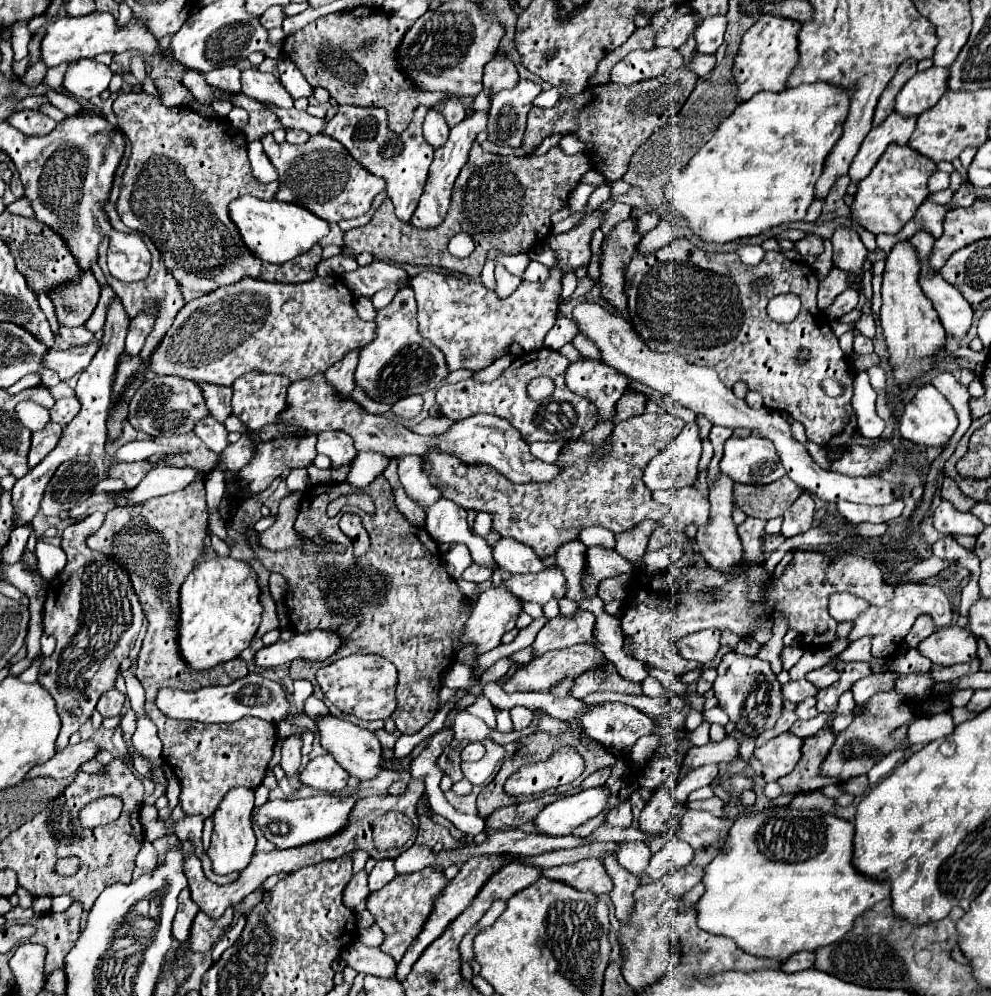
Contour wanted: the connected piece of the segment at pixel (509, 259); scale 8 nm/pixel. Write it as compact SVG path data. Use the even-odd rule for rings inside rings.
M520 253L512 256L501 255L497 258L497 261L506 267L511 274L518 277L522 277L526 265L530 263L530 259L526 253ZM524 263L524 265L522 265Z

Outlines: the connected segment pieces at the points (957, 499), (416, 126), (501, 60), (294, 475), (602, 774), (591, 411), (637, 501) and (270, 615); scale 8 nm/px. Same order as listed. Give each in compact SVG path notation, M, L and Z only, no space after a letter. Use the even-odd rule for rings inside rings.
M944 477L940 495L942 495L942 499L948 499L948 501L954 503L956 507L960 507L962 511L970 511L970 505L972 505L972 503L968 503L966 497L962 497L962 493L960 493L960 489L958 489L958 485L956 485L956 481L954 481L952 477Z
M270 105L270 109L274 109L274 113L278 115L278 119L282 121L282 125L286 129L288 127L290 129L302 129L302 131L310 133L310 137L324 133L324 135L340 141L364 169L386 179L386 183L388 183L386 193L394 203L396 217L400 221L408 221L412 217L412 213L418 205L418 199L422 197L428 167L430 167L432 155L434 155L434 147L430 147L422 137L422 107L416 107L410 127L402 133L394 133L388 127L388 115L386 115L386 109L382 109L382 107L340 105L338 113L330 121L312 117L306 111L278 109L274 105Z
M498 51L490 63L486 63L484 71L484 91L488 95L500 91L500 89L510 89L518 81L518 71L514 61L508 57L508 53Z
M306 469L290 471L290 475L288 475L288 489L290 491L306 491L308 485L310 485L310 477L308 477Z
M604 767L602 771L596 771L596 773L592 773L588 779L584 779L584 781L582 781L582 785L573 788L571 791L567 792L567 795L572 795L578 791L586 790L588 787L598 787L598 785L604 785L608 777L610 777L610 767Z
M538 349L530 353L522 353L514 363L492 383L474 383L472 379L442 385L436 391L436 405L440 407L440 415L448 419L466 419L476 413L492 413L510 421L516 427L526 443L534 441L558 441L566 443L570 439L580 437L584 431L592 429L598 423L598 407L588 399L574 395L564 383L564 371L568 367L568 359L552 349ZM540 375L546 375L554 381L554 393L542 401L534 401L528 395L528 383Z
M642 413L638 417L630 417L622 423L618 423L610 435L610 443L612 443L612 453L606 459L596 459L596 447L582 443L582 441L574 441L562 447L558 461L564 465L564 471L546 483L512 483L508 481L504 475L500 475L498 471L486 467L486 465L466 465L460 459L448 455L448 453L438 453L438 451L430 451L424 457L424 469L430 475L430 481L442 489L444 497L454 501L456 505L464 507L464 509L476 509L476 511L488 511L494 515L494 523L492 529L498 531L502 537L514 537L520 543L530 545L536 555L546 557L546 555L554 555L556 549L578 537L578 533L584 527L592 527L602 525L614 533L622 533L632 529L634 525L638 525L644 519L664 519L666 517L666 507L662 507L660 503L654 503L652 499L652 491L642 483L642 475L646 469L646 463L650 459L654 459L654 455L658 455L660 451L664 451L678 435L680 429L684 427L684 421L680 421L680 417L672 415L672 413Z
M262 589L262 603L266 603L266 605L264 605L264 613L262 613L262 623L260 623L258 633L256 633L258 639L262 639L264 633L280 627L280 621L278 621L278 615L276 615L276 605L274 605L270 593L264 591L264 589Z

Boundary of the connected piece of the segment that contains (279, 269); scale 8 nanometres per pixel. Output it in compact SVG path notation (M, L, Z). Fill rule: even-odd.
M146 91L120 93L114 101L114 113L118 119L118 129L122 129L132 143L132 155L128 161L128 169L122 177L122 189L116 209L124 225L134 231L142 231L154 241L154 245L164 257L166 269L174 275L174 279L178 279L178 285L182 289L210 293L218 287L238 283L244 277L270 283L304 283L316 277L314 269L322 259L320 245L314 245L310 251L282 265L266 263L254 253L250 253L248 247L244 247L242 237L238 235L238 229L230 219L228 205L246 194L260 199L274 199L278 193L278 183L262 185L252 177L246 153L246 137L242 131L232 127L230 121L208 121L206 117L198 115L188 107L164 107L158 97L148 95Z

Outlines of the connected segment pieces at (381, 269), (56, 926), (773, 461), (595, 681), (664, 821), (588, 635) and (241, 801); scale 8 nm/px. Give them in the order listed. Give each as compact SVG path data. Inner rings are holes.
M374 261L370 267L358 267L352 273L344 273L342 279L356 297L372 297L376 291L382 291L394 283L406 287L410 281L402 267L394 267L382 261Z
M72 901L72 905L62 913L44 913L38 919L30 919L28 923L36 927L32 935L34 943L40 943L48 949L48 965L46 965L46 979L56 971L64 969L64 957L78 941L82 917L82 905Z
M730 437L724 445L720 469L736 483L764 485L780 479L786 471L766 437Z
M607 665L602 671L586 671L580 677L576 677L576 683L570 691L570 695L584 699L590 693L596 691L614 691L624 695L642 695L642 685L632 683L626 679L620 679L620 675L613 665Z
M658 787L650 801L646 801L640 813L640 829L650 833L668 833L676 827L678 819L686 813L686 803L678 803L672 797L670 787ZM676 811L676 817L674 817Z
M580 607L572 617L558 615L554 619L548 619L548 623L540 629L532 645L532 657L536 659L538 655L544 655L548 651L568 649L578 643L596 645L594 625L596 625L594 615L590 611L582 611Z
M238 787L226 793L218 809L214 811L214 833L212 845L208 849L208 857L212 861L212 871L216 875L228 875L232 871L244 871L256 849L256 835L250 823L250 813L254 807L254 791L246 787Z

